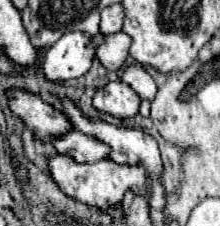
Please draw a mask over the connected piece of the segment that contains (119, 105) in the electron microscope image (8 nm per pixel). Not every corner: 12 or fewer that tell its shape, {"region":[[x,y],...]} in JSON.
{"region":[[121,80],[93,96],[93,106],[119,120],[139,112],[141,98]]}

